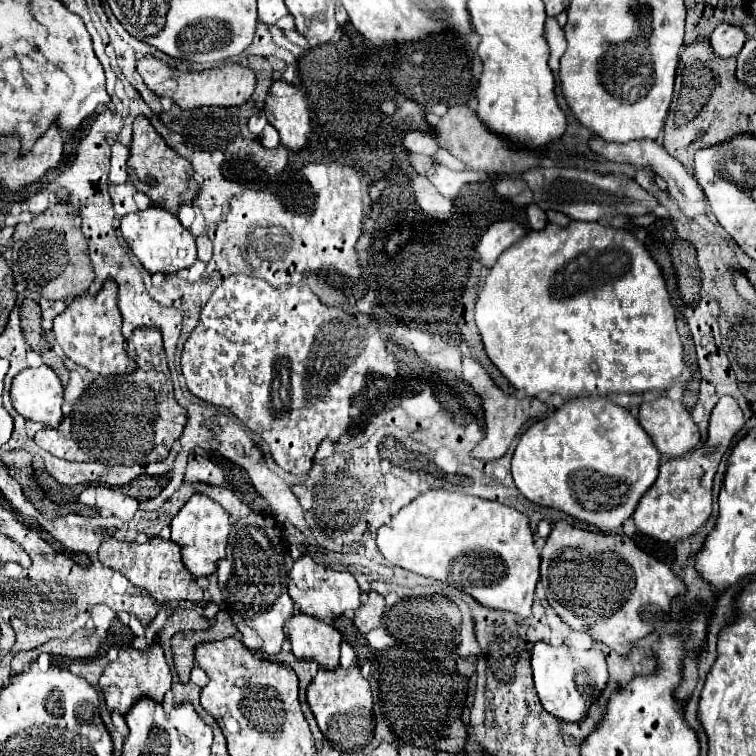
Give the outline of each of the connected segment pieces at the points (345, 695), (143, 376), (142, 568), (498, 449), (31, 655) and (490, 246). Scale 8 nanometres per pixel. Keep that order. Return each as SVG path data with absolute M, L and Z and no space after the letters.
M354 663L348 669L336 667L332 671L320 667L312 683L308 685L308 703L316 717L316 723L324 737L340 751L350 751L350 747L338 747L348 743L370 743L374 735L374 715L372 715L372 691L368 679L360 673L360 665Z
M142 327L132 331L128 337L128 355L136 361L136 371L128 375L98 375L84 391L84 395L74 403L72 411L62 419L58 429L42 429L34 435L34 441L44 451L66 461L98 461L106 465L136 465L152 463L168 457L174 441L182 435L186 425L186 409L174 399L174 387L170 379L170 369L166 365L166 355L162 347L160 333L156 327Z
M108 537L102 541L98 549L98 559L120 571L132 585L148 591L158 603L168 603L170 599L188 599L188 601L202 601L202 589L196 585L196 579L192 573L184 567L180 557L180 547L174 541L152 537L150 543L138 543L138 541L118 541L114 537Z
M464 357L462 361L462 379L474 387L474 391L480 395L482 399L482 405L484 405L484 417L486 417L486 437L474 447L472 451L472 457L476 459L482 459L482 461L492 461L492 459L498 459L502 457L512 439L516 437L518 433L518 425L522 429L522 425L526 423L528 417L532 417L530 409L532 409L532 401L524 399L524 401L518 401L516 397L512 395L506 395L504 397L504 391L500 387L496 387L496 383L488 377L488 373L484 371L484 367L474 359L474 357Z
M38 647L36 651L24 651L24 653L18 653L16 657L12 657L12 663L10 663L10 667L12 667L12 671L14 673L20 673L32 659L36 659L42 651L46 651L44 647Z
M496 221L488 227L478 243L478 255L484 267L492 267L498 255L516 243L526 233L526 227L518 221Z

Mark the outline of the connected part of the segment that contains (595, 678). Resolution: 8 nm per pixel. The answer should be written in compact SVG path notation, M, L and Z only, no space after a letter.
M538 641L532 649L532 671L534 671L534 685L538 697L548 713L568 723L578 723L584 719L592 701L600 695L608 681L608 669L604 661L604 653L600 649L580 651L568 645L548 645Z

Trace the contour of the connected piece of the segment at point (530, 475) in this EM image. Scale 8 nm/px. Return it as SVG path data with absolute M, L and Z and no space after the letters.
M604 397L572 399L558 407L550 417L534 423L522 433L512 457L512 477L520 493L530 501L564 511L594 525L602 533L616 533L632 515L640 497L656 481L658 463L658 449L626 407L620 407Z

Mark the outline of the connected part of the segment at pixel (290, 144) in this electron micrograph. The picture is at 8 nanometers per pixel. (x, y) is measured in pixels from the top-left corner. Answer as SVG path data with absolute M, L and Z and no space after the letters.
M284 79L274 81L266 95L264 111L268 121L280 133L284 147L292 151L304 147L310 135L310 113L304 91L300 87L290 85Z

